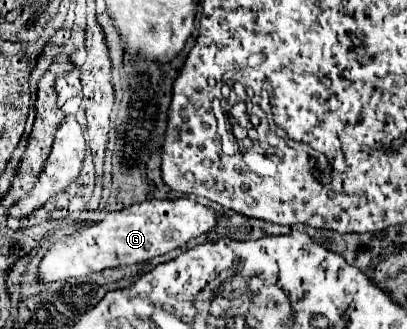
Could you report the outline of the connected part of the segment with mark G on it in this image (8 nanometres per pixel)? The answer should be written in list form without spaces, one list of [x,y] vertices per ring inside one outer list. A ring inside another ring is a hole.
[[[190,197],[174,201],[152,199],[138,205],[130,205],[118,213],[108,213],[106,219],[100,223],[94,223],[86,229],[80,229],[74,235],[66,235],[56,243],[52,243],[38,265],[38,281],[52,283],[70,277],[90,275],[110,267],[150,261],[158,255],[164,255],[172,249],[186,245],[186,241],[196,239],[198,235],[214,227],[216,227],[214,211],[206,205],[196,203]]]

